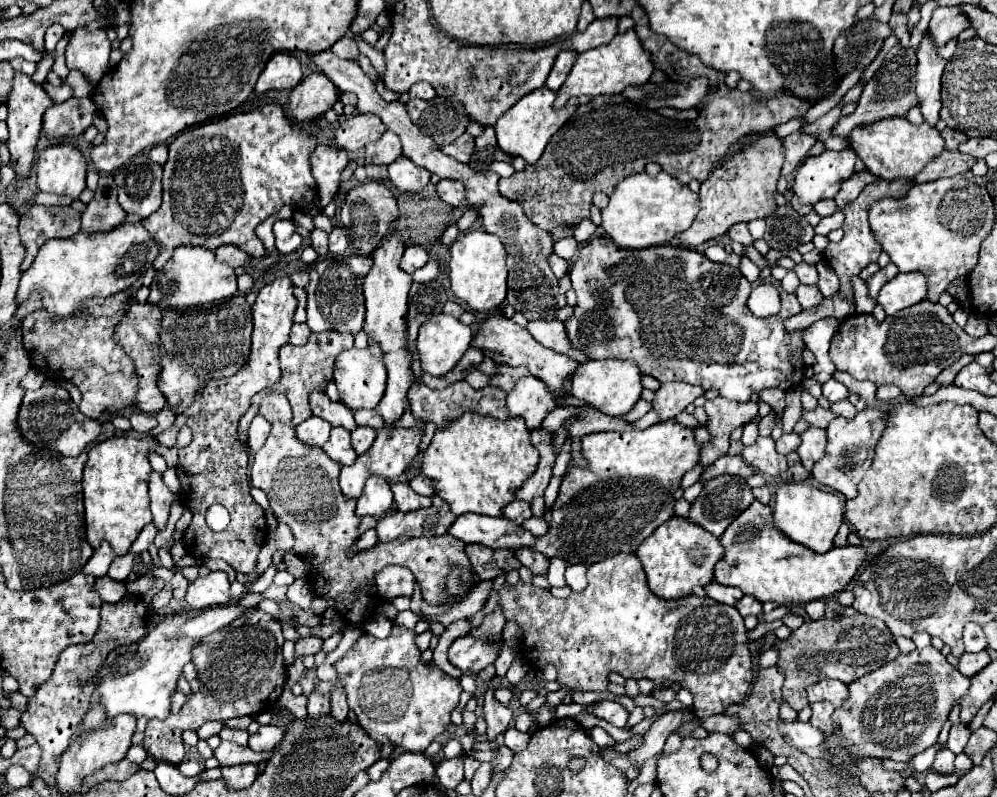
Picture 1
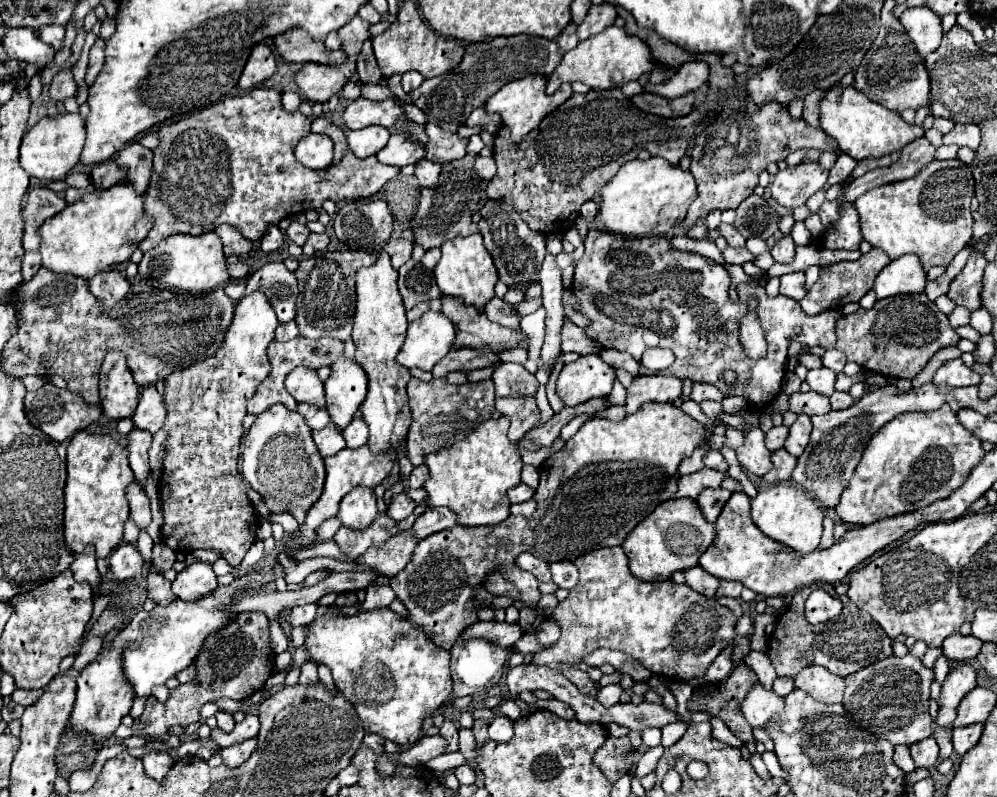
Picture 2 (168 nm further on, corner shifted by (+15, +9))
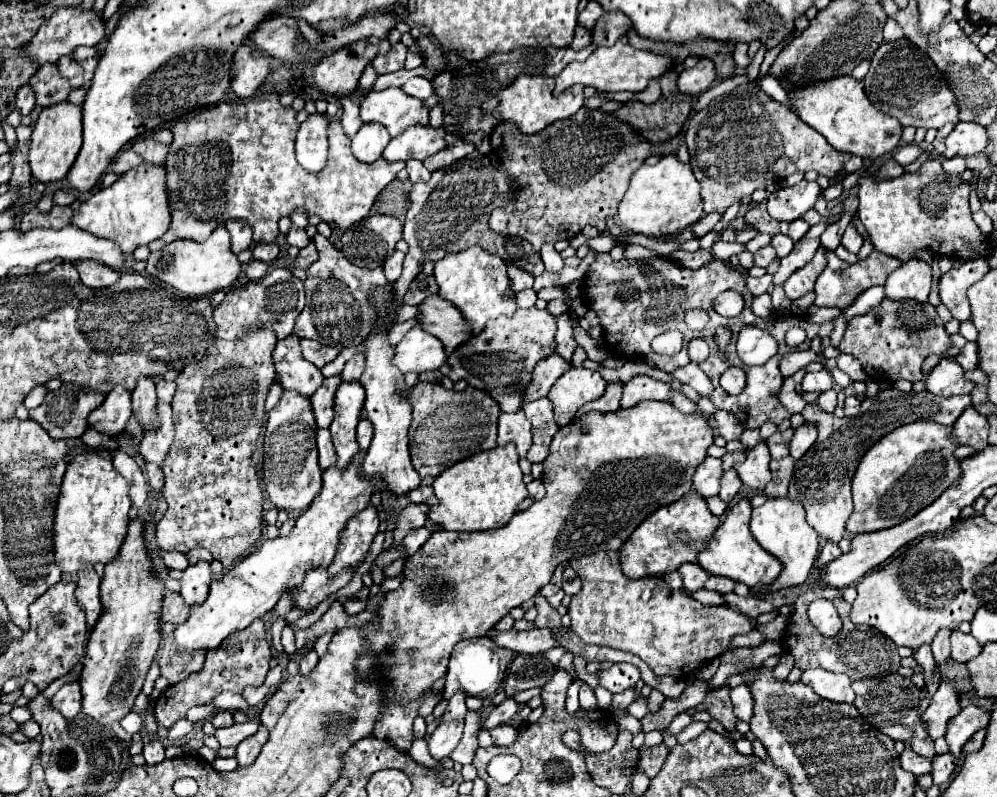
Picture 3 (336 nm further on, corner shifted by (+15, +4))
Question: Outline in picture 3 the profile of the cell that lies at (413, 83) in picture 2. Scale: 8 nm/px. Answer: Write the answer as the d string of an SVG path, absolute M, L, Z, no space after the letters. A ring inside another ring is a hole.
M412 77L408 83L402 85L402 91L410 97L416 97L416 99L426 99L432 95L432 83L424 77Z

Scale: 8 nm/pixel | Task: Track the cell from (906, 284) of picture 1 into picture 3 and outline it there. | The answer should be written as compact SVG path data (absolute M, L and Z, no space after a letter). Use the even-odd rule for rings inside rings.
M912 259L902 263L892 271L884 283L884 295L888 299L916 299L920 303L928 301L932 285L932 269L922 259Z

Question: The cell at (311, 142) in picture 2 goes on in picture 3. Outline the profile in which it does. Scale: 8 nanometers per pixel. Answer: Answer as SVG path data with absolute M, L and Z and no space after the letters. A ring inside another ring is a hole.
M314 113L300 125L296 137L296 157L306 171L322 171L328 161L328 121L324 115Z

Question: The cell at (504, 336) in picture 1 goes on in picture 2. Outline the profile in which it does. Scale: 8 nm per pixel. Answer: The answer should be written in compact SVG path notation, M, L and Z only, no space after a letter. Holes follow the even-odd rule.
M442 296L442 310L456 328L452 348L500 348L520 346L528 348L528 336L496 322L490 322L486 314L480 314L474 306L466 306L460 298Z

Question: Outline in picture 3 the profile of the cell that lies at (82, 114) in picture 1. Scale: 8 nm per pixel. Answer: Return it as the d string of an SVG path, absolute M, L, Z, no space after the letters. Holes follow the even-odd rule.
M68 55L68 57L60 57L60 61L58 61L58 71L60 71L60 75L62 75L64 79L68 79L70 89L78 89L78 87L84 85L82 69L80 69L80 65L76 65L76 63L70 61L70 59L72 59L70 55Z

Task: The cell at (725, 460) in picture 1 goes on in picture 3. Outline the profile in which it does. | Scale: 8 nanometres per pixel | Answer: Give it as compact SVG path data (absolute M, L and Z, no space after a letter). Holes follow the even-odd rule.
M706 457L694 473L694 489L704 497L718 495L720 479L722 479L722 461Z

